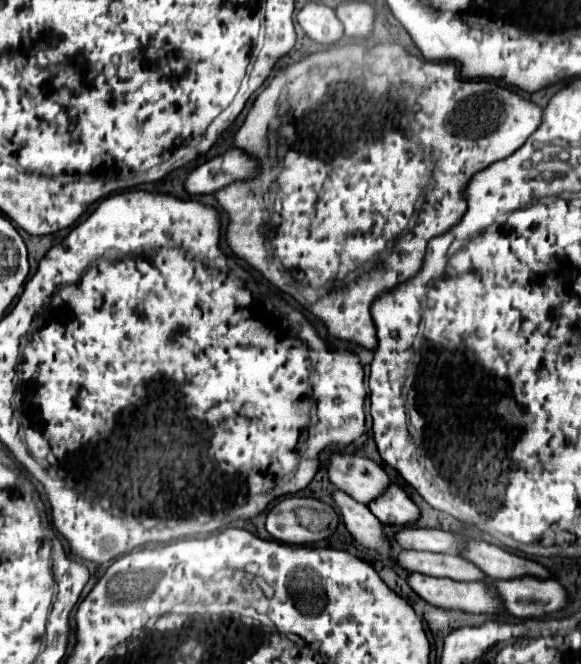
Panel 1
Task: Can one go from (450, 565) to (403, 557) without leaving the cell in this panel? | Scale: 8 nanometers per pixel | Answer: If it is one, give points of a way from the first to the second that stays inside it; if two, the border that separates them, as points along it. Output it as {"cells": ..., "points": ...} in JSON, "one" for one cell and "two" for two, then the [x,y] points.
{"cells":"one","points":[[434,567],[416,556]]}

